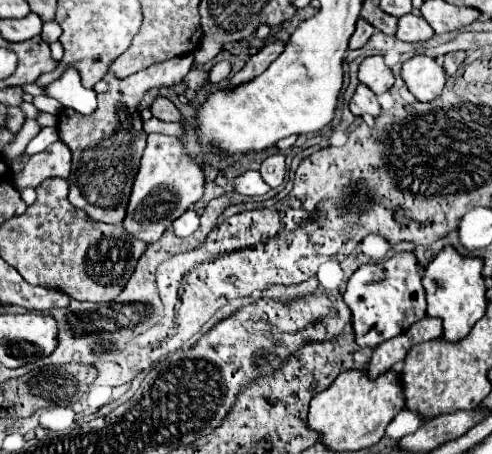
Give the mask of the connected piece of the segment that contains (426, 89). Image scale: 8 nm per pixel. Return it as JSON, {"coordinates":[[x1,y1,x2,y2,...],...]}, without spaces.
{"coordinates":[[416,55,402,65,402,77,418,101,430,103,446,85,444,67,426,55]]}

